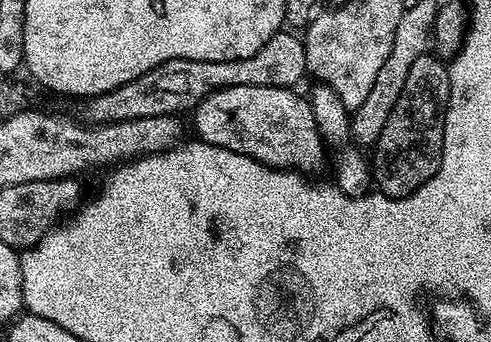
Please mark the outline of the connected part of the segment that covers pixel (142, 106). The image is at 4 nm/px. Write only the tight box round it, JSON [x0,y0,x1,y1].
[75,30,306,124]

